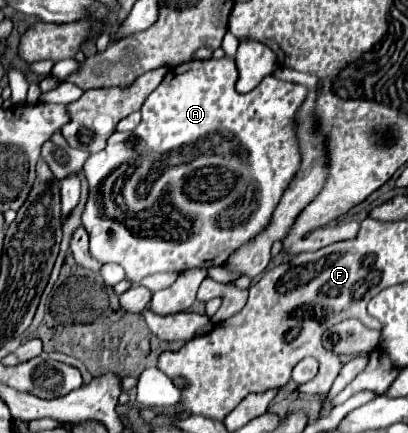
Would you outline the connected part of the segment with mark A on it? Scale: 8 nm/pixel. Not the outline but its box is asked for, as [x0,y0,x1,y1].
[82,58,306,286]

